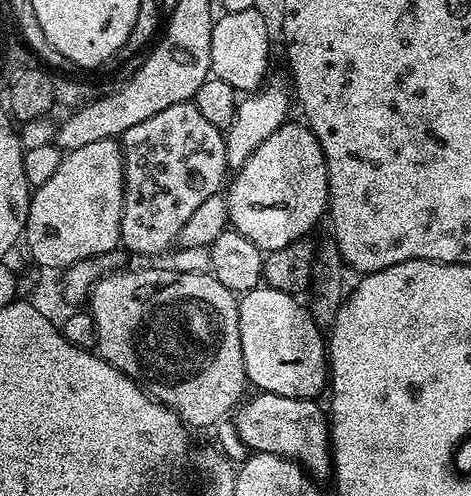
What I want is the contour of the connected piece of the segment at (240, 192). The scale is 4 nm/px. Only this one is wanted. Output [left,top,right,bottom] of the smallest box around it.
[224,124,329,253]

